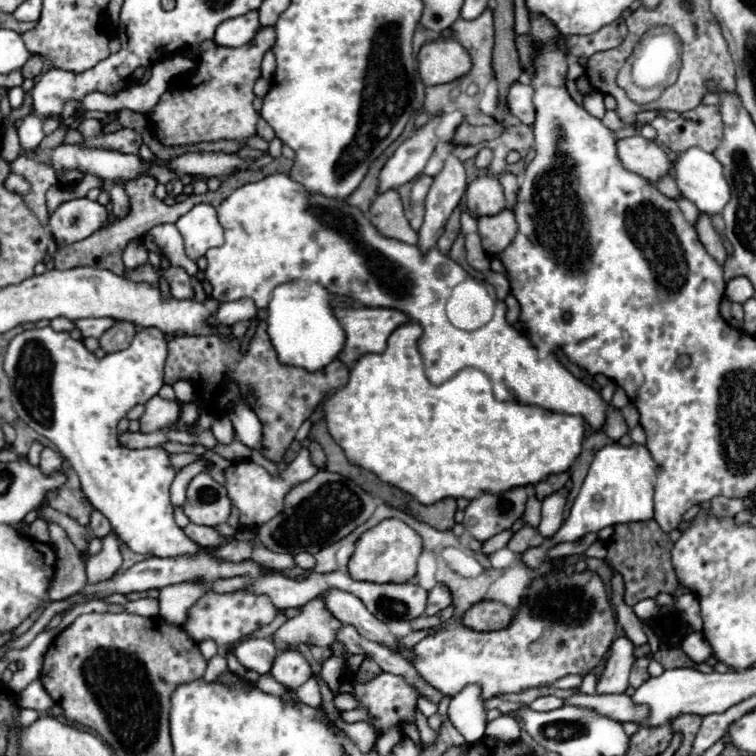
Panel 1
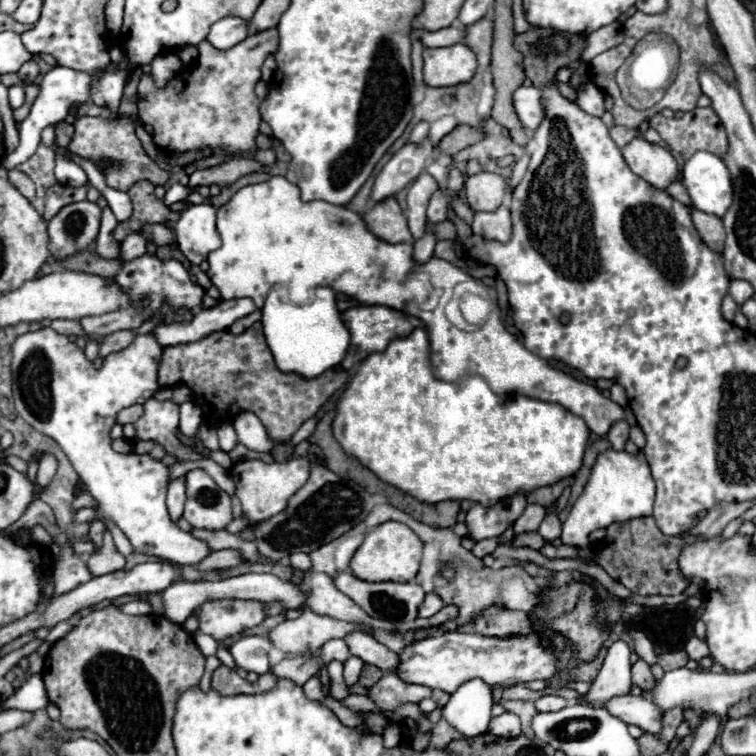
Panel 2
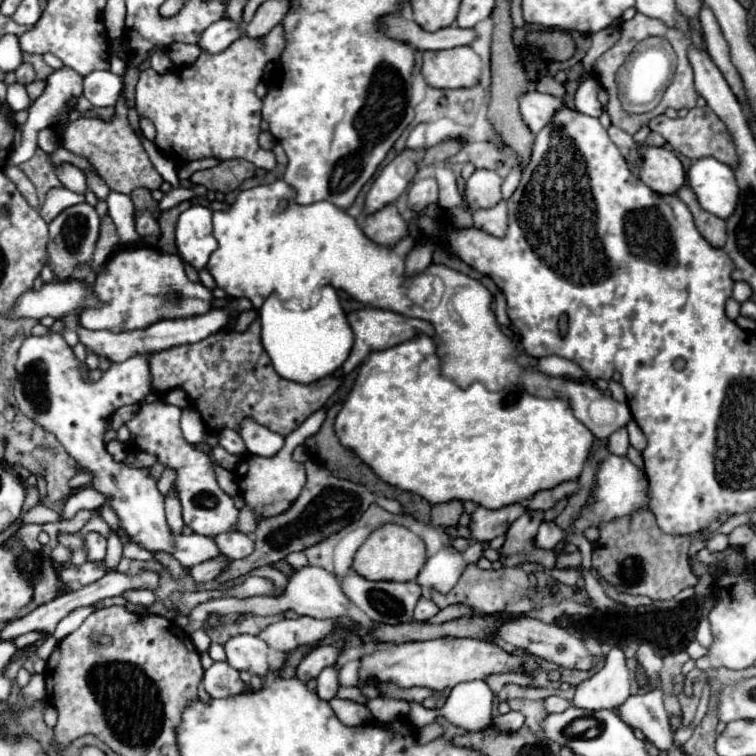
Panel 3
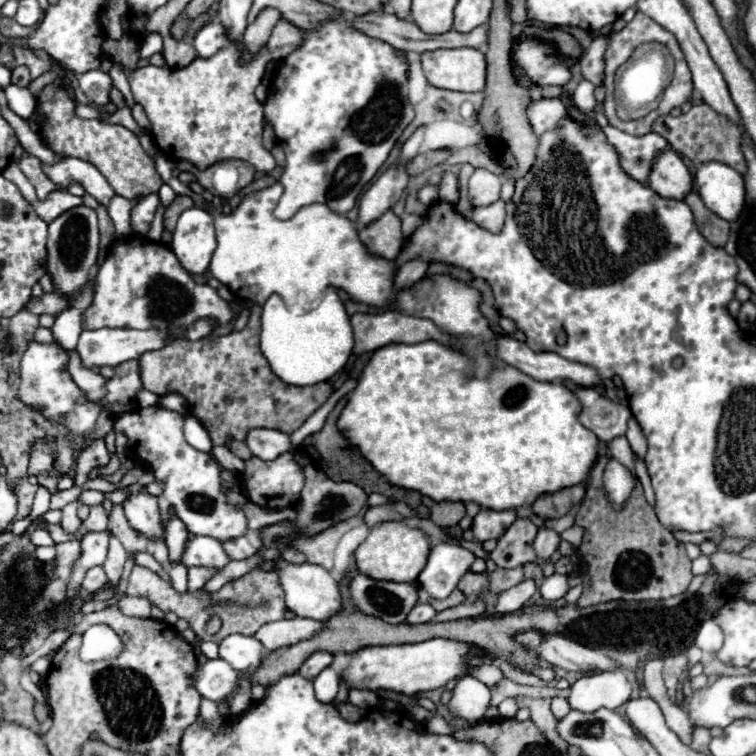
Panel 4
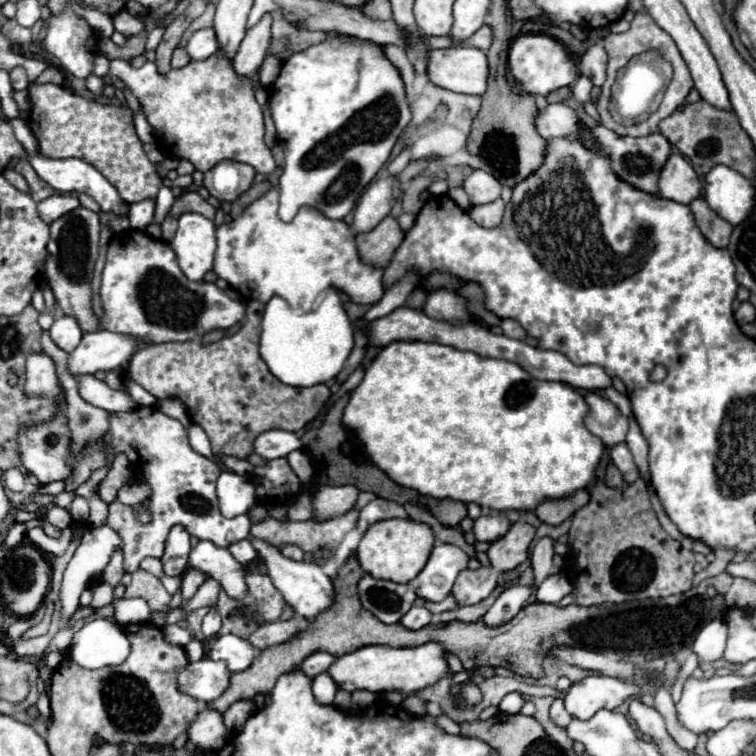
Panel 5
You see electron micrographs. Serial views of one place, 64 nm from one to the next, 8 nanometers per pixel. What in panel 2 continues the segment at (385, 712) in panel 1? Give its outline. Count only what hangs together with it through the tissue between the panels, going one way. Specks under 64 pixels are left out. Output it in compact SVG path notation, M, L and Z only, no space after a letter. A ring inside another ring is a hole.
M384 674L372 688L370 688L370 698L376 702L376 706L382 712L394 710L396 706L404 702L420 702L424 698L430 698L432 690L428 686L418 686L418 684L404 684L398 676L394 674Z

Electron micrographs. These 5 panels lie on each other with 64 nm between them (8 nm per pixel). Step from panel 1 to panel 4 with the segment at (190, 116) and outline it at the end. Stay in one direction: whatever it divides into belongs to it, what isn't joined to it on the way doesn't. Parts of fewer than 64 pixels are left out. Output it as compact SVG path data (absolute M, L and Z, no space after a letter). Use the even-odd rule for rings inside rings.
M280 20L268 44L262 48L260 56L248 64L240 66L240 44L226 44L210 58L196 58L184 68L168 68L148 64L144 68L124 68L124 74L130 82L134 100L144 108L150 124L156 146L162 154L168 154L178 160L192 162L198 170L208 166L238 158L250 162L258 172L270 174L276 166L272 154L262 146L262 128L264 128L264 106L256 100L254 90L262 80L264 68L270 60L284 60L290 52L298 50L306 38L306 32Z

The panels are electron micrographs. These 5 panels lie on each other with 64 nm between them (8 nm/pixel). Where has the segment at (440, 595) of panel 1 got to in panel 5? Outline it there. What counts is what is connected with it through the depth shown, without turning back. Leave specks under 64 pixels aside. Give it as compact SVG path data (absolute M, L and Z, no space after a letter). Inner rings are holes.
M412 606L408 614L402 618L402 626L410 630L420 630L428 626L430 622L432 622L432 614L426 608L418 608L418 606Z

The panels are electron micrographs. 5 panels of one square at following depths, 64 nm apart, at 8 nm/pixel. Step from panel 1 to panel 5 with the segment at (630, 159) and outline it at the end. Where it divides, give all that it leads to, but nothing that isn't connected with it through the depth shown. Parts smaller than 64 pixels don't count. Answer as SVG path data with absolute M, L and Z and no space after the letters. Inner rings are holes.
M672 154L668 158L664 172L660 172L660 194L680 204L690 204L702 194L702 182L684 156Z

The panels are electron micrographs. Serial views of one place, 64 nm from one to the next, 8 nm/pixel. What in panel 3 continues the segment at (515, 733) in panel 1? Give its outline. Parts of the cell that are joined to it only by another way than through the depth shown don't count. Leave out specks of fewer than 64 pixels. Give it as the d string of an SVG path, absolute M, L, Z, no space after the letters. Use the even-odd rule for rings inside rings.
M508 712L504 716L496 716L492 720L496 728L520 728L524 724L524 714L522 712Z

